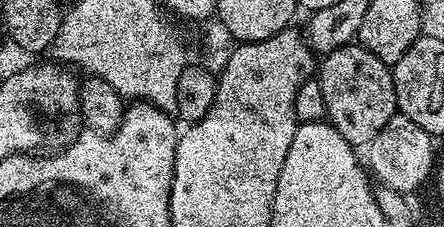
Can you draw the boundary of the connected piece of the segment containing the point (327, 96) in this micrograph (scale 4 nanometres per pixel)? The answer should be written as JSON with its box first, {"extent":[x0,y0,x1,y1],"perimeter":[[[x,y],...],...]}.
{"extent":[319,44,398,148],"perimeter":[[[350,44],[324,55],[319,62],[319,77],[323,88],[323,101],[327,103],[325,113],[328,121],[333,123],[334,128],[354,148],[368,147],[369,142],[375,140],[375,136],[379,136],[379,132],[383,132],[387,120],[391,120],[391,116],[398,113],[390,63],[379,60],[379,56],[375,56],[375,52],[371,52],[359,44]]]}

